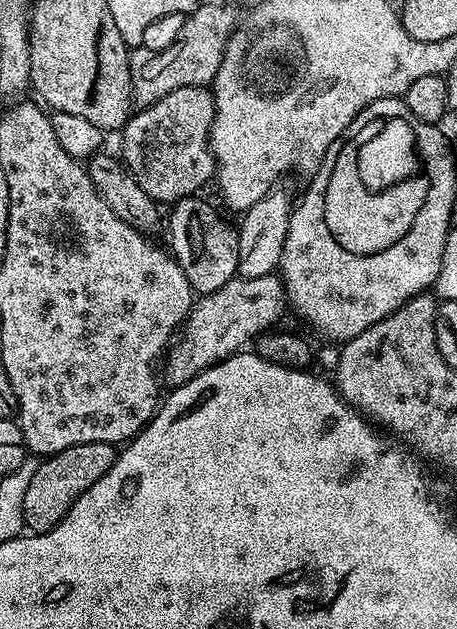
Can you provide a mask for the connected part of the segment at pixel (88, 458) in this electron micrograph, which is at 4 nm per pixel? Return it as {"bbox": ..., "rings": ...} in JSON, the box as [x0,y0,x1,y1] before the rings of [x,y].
{"bbox":[23,443,119,534],"rings":[[[80,443],[45,458],[36,475],[32,475],[32,483],[24,495],[23,526],[31,534],[52,531],[52,527],[62,522],[72,503],[108,472],[118,455],[119,450],[108,443]]]}

